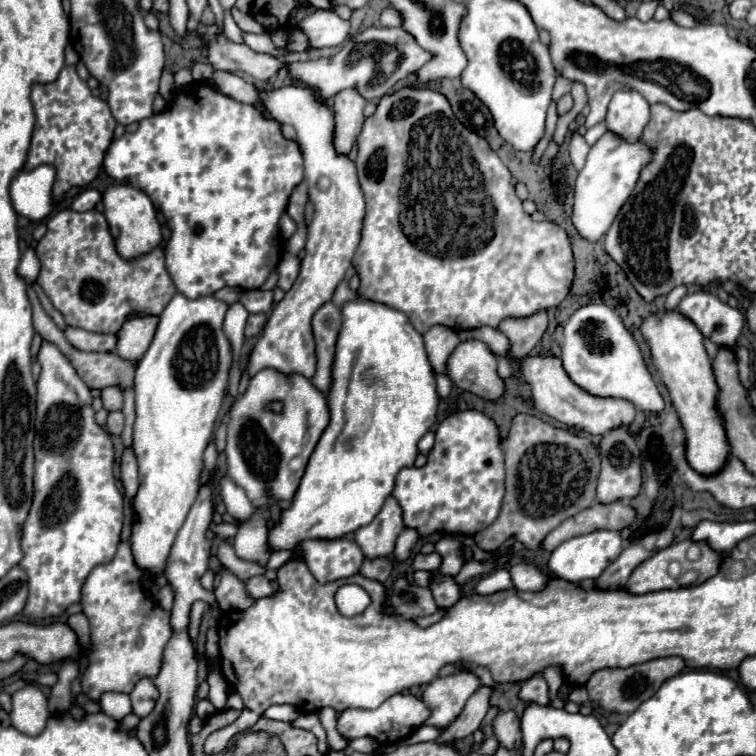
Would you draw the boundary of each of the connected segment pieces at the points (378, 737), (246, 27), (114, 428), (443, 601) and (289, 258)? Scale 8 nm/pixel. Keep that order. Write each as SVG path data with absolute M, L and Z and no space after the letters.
M395 694L375 710L357 710L357 708L345 710L337 720L337 730L347 738L367 736L373 738L379 746L395 746L397 742L409 738L413 730L423 726L423 720L427 720L427 716L431 716L431 708L427 708L427 704L423 704L419 696Z
M231 8L231 16L233 16L233 20L237 22L237 26L243 30L243 32L253 32L253 34L265 34L265 30L263 30L263 26L261 24L257 24L249 14L245 14L245 12L241 12L239 8Z
M111 412L109 418L107 418L107 430L111 434L121 434L123 432L123 426L125 426L123 412Z
M435 572L435 582L431 584L433 598L439 608L451 608L459 600L459 586L453 582L453 578L445 578Z
M285 254L285 256L281 258L279 266L277 266L277 270L279 270L279 284L277 284L277 286L287 292L287 290L293 286L297 274L299 274L299 266L301 266L301 260L299 260L297 256Z

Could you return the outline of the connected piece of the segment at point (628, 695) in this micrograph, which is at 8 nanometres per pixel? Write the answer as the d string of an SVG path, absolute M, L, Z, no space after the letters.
M671 656L671 658L657 658L657 660L649 660L643 664L635 664L629 668L603 668L597 670L585 684L589 698L599 704L603 710L621 710L623 712L635 712L635 708L639 708L639 704L643 704L643 700L647 700L647 696L655 694L655 688L659 688L659 684L663 684L663 680L669 680L671 676L677 676L679 672L683 672L685 662L679 656Z

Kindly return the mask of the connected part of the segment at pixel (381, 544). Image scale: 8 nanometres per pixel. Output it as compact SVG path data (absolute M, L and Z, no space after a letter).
M389 496L375 520L355 532L355 542L361 546L363 554L369 560L389 558L393 554L395 540L403 528L403 510L399 508L397 500Z

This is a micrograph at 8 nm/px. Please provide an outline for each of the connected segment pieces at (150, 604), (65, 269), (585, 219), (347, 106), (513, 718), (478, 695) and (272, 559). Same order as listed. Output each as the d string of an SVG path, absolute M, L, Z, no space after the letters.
M121 542L115 558L107 564L95 566L87 576L87 582L83 584L81 606L83 614L89 618L91 624L91 652L89 652L89 666L81 674L81 686L85 690L85 696L93 702L99 702L101 694L105 692L129 694L141 678L155 678L159 674L163 662L163 648L167 646L167 640L171 640L171 612L155 604L153 596L139 586L139 576L141 572L133 564L131 544Z
M59 210L49 218L47 234L39 240L35 252L41 262L41 272L37 276L39 286L69 326L89 332L115 334L123 320L133 312L161 314L171 296L177 292L165 268L163 248L155 248L131 262L123 260L115 250L115 240L105 216L97 210Z
M605 132L601 140L591 148L587 164L579 172L575 182L575 204L573 204L573 226L585 240L599 242L605 236L617 212L633 192L641 168L649 160L651 150L643 142L629 144L611 132Z
M343 90L333 98L333 112L335 112L335 152L347 156L359 136L359 128L363 128L363 108L365 100L353 90Z
M501 712L495 722L493 722L493 730L495 730L495 736L499 740L499 744L507 750L517 750L523 742L523 736L521 736L521 722L519 722L519 716L515 712Z
M479 686L477 692L469 698L469 702L465 704L463 712L457 716L457 720L437 738L437 742L455 742L455 740L461 740L465 736L469 736L471 732L475 732L487 710L489 710L489 698L493 694L493 688L491 686Z
M273 552L273 554L269 556L265 568L267 568L267 570L271 570L271 568L281 568L289 558L291 558L291 552Z

